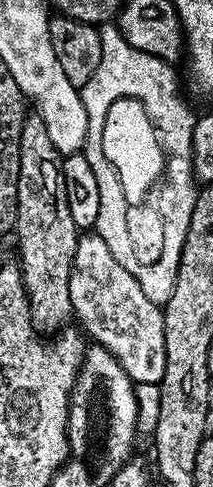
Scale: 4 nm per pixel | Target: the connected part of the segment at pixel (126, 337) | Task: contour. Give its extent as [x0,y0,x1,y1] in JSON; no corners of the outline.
[69,234,166,385]

